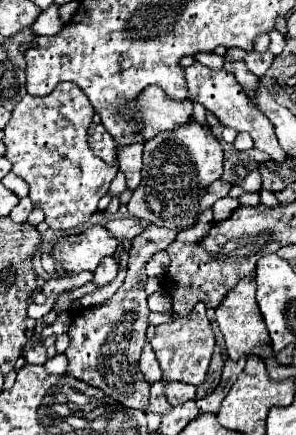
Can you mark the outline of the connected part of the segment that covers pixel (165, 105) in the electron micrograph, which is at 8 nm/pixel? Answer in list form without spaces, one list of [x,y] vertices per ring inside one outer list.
[[[160,86],[146,88],[134,102],[134,110],[126,110],[130,116],[146,124],[142,138],[150,140],[162,132],[170,132],[194,118],[194,104],[190,100],[172,100]]]

